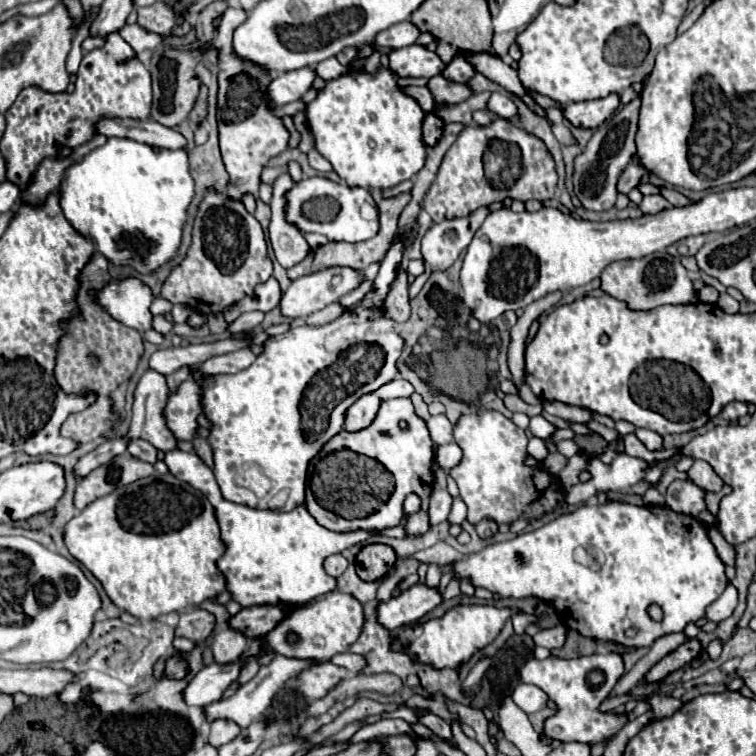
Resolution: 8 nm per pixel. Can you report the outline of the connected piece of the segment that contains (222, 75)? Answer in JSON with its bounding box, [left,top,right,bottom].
[213,8,289,200]

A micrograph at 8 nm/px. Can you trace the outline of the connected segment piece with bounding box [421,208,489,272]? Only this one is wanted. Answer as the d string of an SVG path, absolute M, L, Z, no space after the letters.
M479 208L461 220L443 220L441 224L433 224L421 240L421 254L427 272L447 270L459 254L471 244L475 232L483 224L487 208Z

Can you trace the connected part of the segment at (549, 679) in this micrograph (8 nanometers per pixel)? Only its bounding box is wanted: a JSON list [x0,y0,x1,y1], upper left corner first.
[521,652,628,746]

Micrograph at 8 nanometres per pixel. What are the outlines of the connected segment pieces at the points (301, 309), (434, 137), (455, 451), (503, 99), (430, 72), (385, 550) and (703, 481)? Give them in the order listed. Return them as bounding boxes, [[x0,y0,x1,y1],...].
[[281,268,361,320],[423,112,443,146],[437,442,463,470],[487,92,517,118],[389,46,445,78],[355,544,397,582],[687,460,723,492]]

